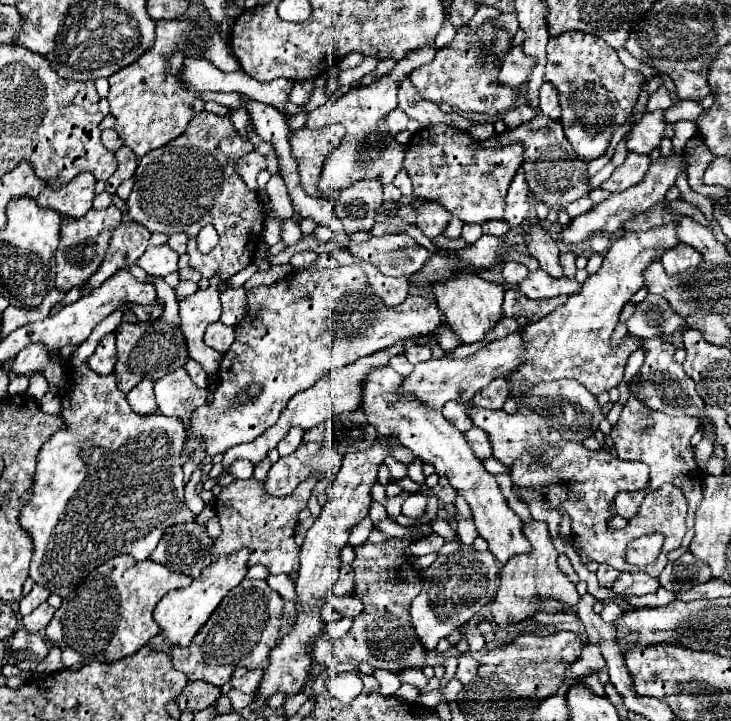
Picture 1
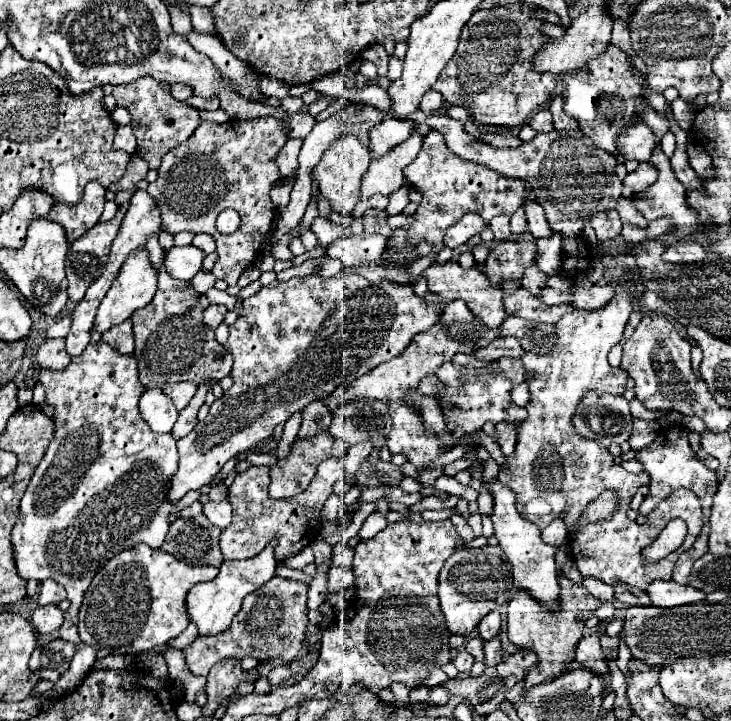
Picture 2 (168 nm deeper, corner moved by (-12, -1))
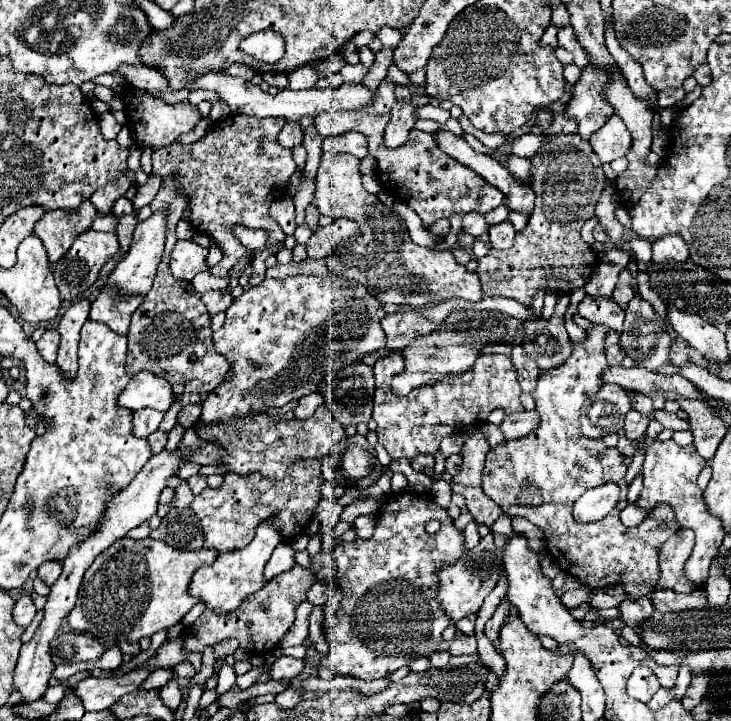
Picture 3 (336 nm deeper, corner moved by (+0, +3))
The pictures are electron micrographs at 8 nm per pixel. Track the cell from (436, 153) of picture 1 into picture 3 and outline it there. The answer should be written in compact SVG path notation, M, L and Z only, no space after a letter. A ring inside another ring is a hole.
M360 111L326 112L314 119L314 125L322 137L340 135L346 131L360 131L368 137L368 149L370 155L378 161L378 179L386 187L386 191L394 193L400 199L406 199L406 203L418 213L424 225L432 225L438 219L448 219L454 213L488 213L494 207L502 205L504 193L500 193L494 185L484 181L476 171L470 167L464 167L456 159L448 157L436 143L432 133L424 133L418 129L410 131L408 143L398 147L396 151L388 151L384 147L383 135L390 120L390 114L370 115Z

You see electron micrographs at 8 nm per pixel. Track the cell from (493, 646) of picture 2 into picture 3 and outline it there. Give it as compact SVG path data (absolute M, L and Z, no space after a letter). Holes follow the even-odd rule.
M504 599L504 601L498 605L496 613L490 617L490 621L486 623L486 627L484 627L484 635L486 635L492 643L498 641L498 637L500 637L500 629L502 629L502 625L504 625L508 613L510 613L510 603L508 603L508 599Z

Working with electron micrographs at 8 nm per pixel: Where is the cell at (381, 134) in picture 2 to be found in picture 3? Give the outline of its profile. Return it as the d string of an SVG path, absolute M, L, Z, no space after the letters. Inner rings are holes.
M348 131L336 137L324 139L322 151L332 151L332 153L352 153L358 159L364 159L368 155L368 137L356 131Z

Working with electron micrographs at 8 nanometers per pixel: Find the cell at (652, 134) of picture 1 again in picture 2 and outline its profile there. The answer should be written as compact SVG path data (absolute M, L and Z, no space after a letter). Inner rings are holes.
M644 123L628 125L616 137L616 155L622 155L626 161L628 159L636 159L640 163L650 161L654 145L656 145L656 135L648 125Z

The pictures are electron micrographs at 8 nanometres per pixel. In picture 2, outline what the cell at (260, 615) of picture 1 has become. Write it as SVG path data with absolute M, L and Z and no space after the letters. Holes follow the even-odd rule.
M282 577L270 579L268 583L264 583L264 587L256 589L244 599L240 613L226 631L208 637L200 635L196 637L194 643L190 643L184 649L184 657L188 661L190 671L194 675L208 675L208 671L224 657L244 659L252 655L258 661L270 661L270 659L284 659L288 663L294 661L308 631L306 595L308 595L308 583Z

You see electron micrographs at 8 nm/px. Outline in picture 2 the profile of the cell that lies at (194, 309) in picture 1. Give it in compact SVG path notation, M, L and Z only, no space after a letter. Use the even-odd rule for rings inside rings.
M210 305L206 311L204 311L204 323L212 329L216 329L222 321L224 321L224 315L228 313L228 309L224 305Z

